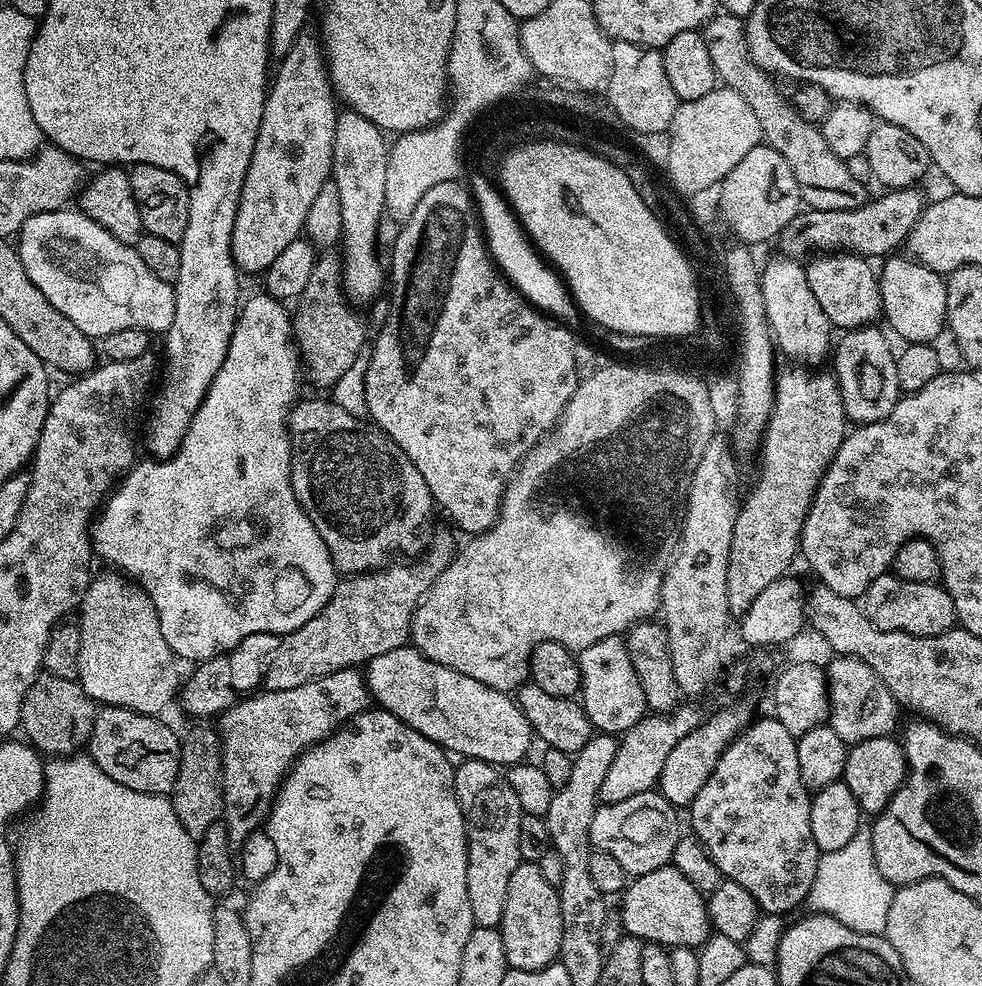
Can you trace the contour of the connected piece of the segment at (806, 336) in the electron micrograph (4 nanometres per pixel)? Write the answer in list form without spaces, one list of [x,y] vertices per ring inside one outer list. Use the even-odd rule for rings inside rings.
[[[791,255],[776,256],[768,265],[764,264],[761,274],[762,298],[765,299],[765,314],[771,324],[771,334],[775,347],[793,356],[793,361],[803,362],[808,366],[820,366],[824,359],[829,359],[834,348],[834,329],[830,318],[826,318],[822,306],[818,306],[818,298],[814,298],[814,290],[810,290],[810,282],[804,273],[805,265]]]

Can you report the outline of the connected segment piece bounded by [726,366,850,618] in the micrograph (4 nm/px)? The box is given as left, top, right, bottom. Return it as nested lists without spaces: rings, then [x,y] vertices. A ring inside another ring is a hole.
[[[804,366],[792,367],[796,368],[790,369],[789,372],[781,371],[775,377],[772,413],[769,414],[763,441],[758,448],[760,473],[757,474],[748,497],[745,500],[743,497],[734,522],[734,534],[726,566],[726,598],[728,611],[736,618],[743,616],[746,610],[750,610],[754,598],[758,598],[758,594],[762,594],[762,590],[766,590],[770,582],[784,579],[791,569],[788,567],[791,566],[792,559],[795,556],[797,559],[800,552],[800,535],[814,494],[850,428],[850,421],[842,402],[842,390],[835,375],[831,371],[809,370]]]

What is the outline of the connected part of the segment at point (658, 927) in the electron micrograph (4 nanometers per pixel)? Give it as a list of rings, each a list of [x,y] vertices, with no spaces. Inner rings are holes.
[[[674,866],[650,870],[650,874],[635,877],[619,900],[618,911],[624,931],[627,935],[637,936],[639,940],[662,944],[669,949],[699,949],[710,935],[705,893],[699,892]]]

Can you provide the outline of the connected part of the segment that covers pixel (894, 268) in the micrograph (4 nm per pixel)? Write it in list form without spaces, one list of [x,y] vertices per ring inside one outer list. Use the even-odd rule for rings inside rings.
[[[904,254],[889,255],[883,264],[884,269],[881,267],[878,272],[883,319],[888,319],[889,326],[901,336],[901,341],[932,344],[948,323],[945,277]]]

